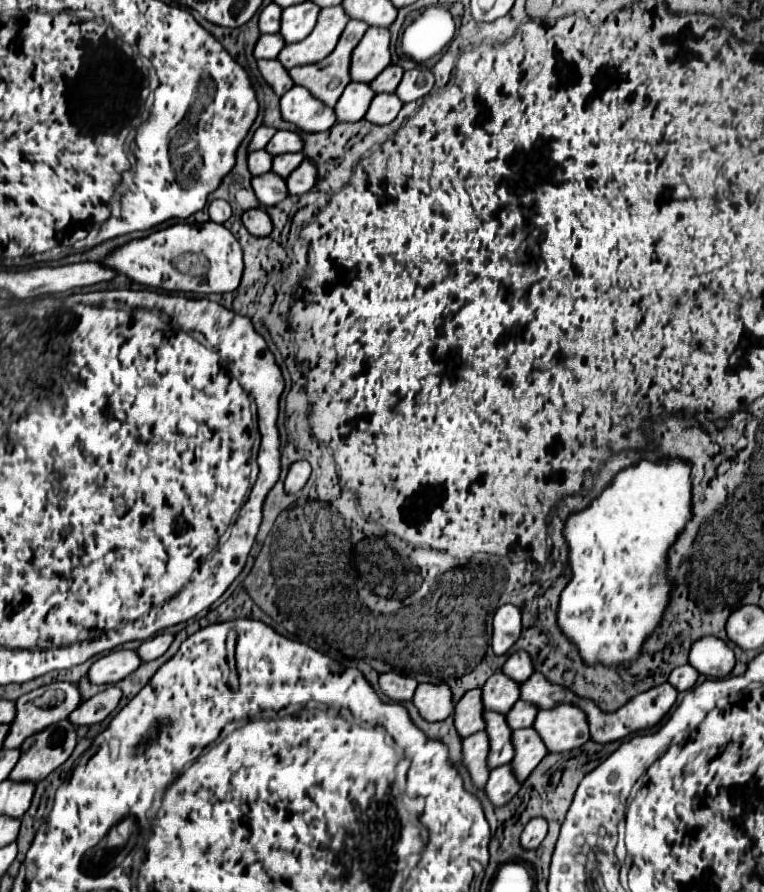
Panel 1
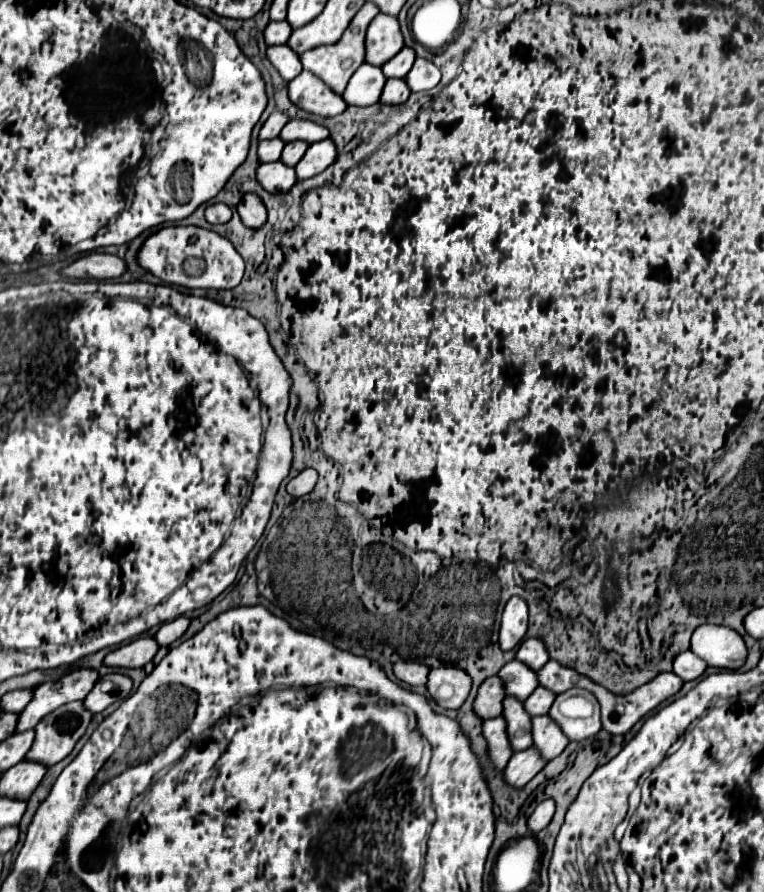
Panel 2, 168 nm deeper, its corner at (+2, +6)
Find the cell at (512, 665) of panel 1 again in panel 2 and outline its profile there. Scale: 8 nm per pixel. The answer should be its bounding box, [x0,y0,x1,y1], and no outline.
[517,639,549,671]

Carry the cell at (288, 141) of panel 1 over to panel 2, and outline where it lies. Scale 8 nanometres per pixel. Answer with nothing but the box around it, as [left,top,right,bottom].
[279,119,329,141]

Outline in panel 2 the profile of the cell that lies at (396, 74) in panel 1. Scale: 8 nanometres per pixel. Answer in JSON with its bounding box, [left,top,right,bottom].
[381,47,415,79]

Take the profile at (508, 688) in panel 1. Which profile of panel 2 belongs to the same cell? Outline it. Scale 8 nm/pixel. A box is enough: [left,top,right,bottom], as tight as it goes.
[499,661,539,701]

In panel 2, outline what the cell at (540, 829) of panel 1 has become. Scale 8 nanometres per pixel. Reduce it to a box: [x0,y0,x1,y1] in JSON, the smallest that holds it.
[529,799,555,833]

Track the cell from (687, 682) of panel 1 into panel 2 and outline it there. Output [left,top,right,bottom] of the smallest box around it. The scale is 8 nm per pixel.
[673,651,707,681]

